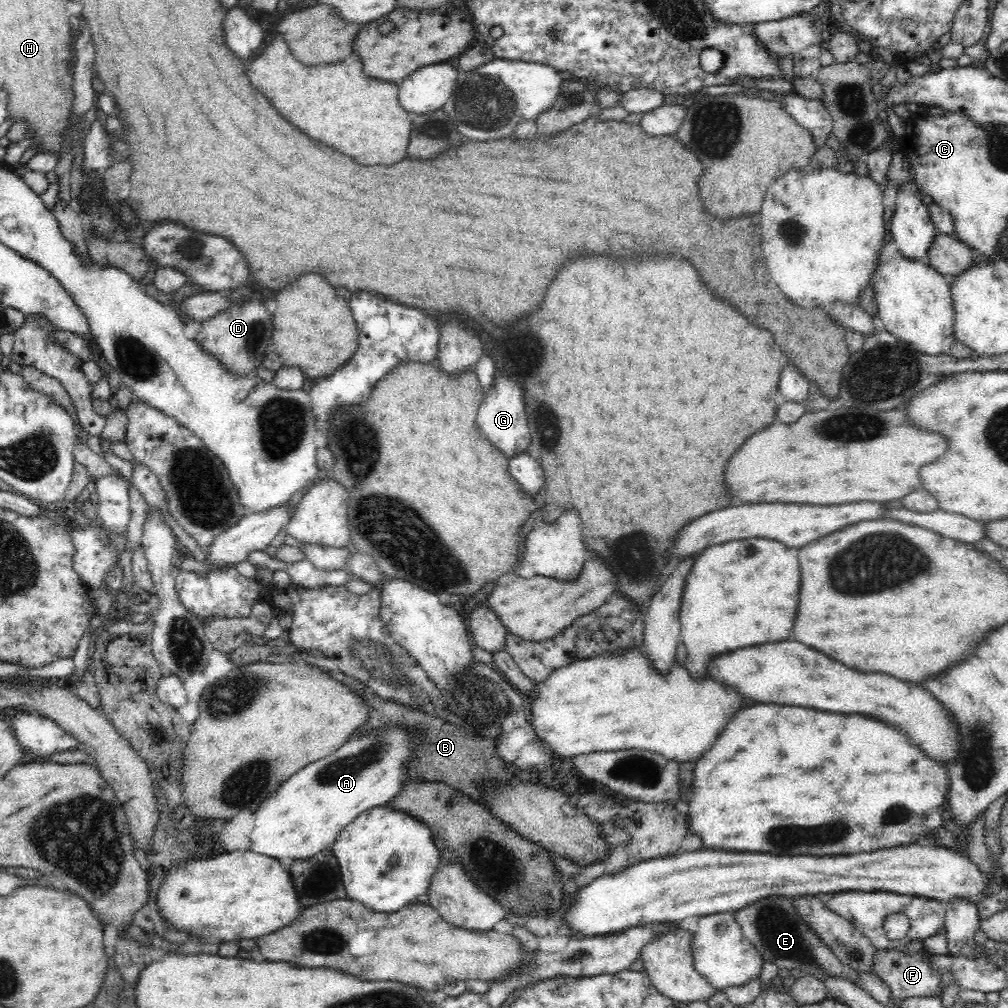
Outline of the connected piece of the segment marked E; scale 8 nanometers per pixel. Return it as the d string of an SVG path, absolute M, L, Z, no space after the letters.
M768 896L733 913L741 926L745 940L750 941L763 956L764 961L773 962L778 968L799 968L803 974L814 975L823 982L826 977L848 977L859 985L859 973L842 964L829 948L819 940L795 911L793 900L798 896Z

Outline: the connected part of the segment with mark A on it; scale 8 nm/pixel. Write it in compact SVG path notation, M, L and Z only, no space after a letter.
M384 726L364 736L351 736L332 754L304 766L288 778L253 813L251 849L273 859L308 860L331 848L340 831L361 812L385 805L409 778L409 756L417 738L407 728Z

